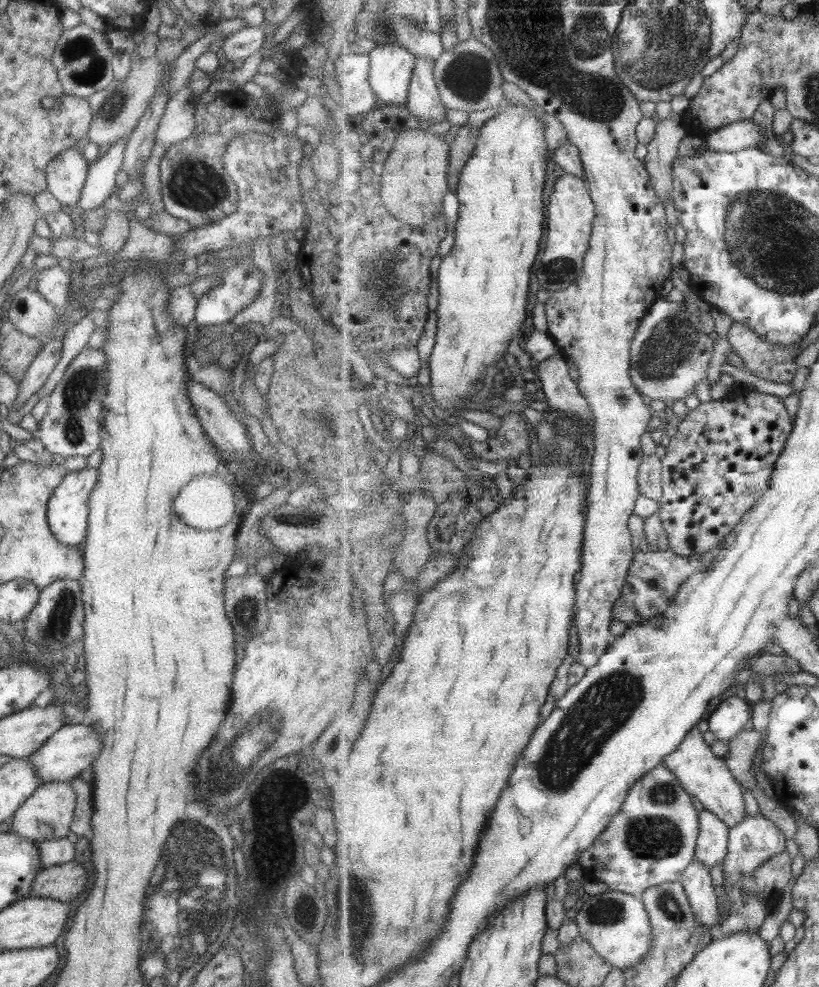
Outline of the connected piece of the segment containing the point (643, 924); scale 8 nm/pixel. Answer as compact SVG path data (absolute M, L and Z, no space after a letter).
M606 890L588 900L587 904L577 911L575 918L580 935L595 948L595 952L603 955L613 968L631 970L639 966L639 962L651 952L654 941L654 927L650 915L640 897L624 892Z

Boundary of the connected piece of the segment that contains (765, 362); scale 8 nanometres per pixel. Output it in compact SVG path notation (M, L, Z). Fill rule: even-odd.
M737 322L732 324L728 334L728 339L732 344L733 350L737 352L745 367L755 376L764 378L771 382L790 383L795 380L795 374L797 374L798 367L797 364L795 364L795 360L797 360L797 356L802 352L802 350L799 350L799 347L797 347L797 343L784 345L767 342L767 340L761 338L746 324Z

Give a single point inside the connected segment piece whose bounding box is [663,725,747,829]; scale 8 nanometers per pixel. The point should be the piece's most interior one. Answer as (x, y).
(703, 775)

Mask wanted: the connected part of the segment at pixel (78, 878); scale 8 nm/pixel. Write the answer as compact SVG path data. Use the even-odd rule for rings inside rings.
M69 861L60 865L43 867L34 874L30 882L29 897L49 898L69 904L85 890L87 872L92 870L88 864Z

